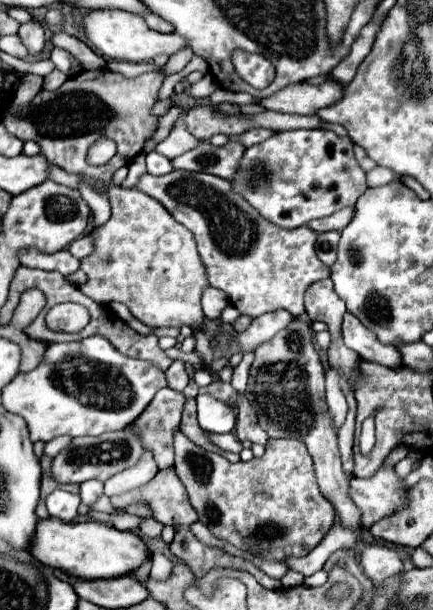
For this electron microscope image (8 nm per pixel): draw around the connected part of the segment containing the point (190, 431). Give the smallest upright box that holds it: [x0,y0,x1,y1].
[181,399,241,463]

